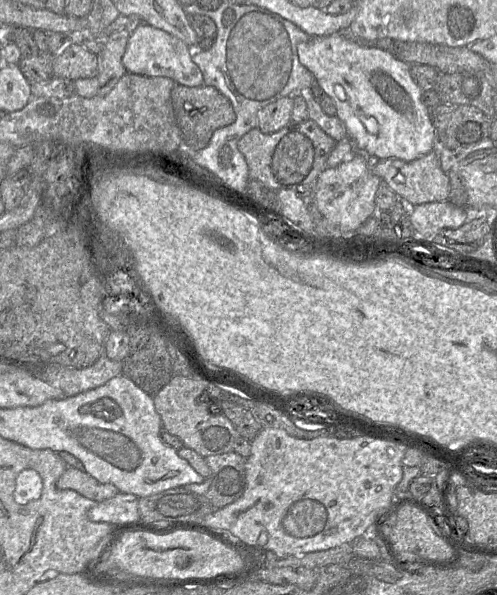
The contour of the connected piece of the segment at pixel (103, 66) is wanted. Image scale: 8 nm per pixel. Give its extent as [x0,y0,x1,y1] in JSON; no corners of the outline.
[98,30,130,96]

